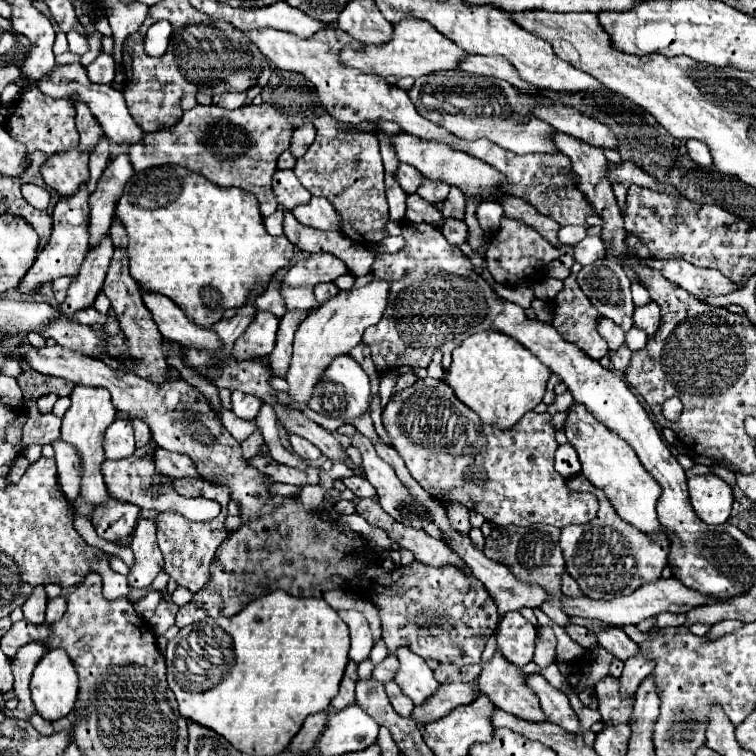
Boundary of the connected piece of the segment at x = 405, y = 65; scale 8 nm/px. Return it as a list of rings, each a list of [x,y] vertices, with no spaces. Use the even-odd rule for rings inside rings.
[[[406,18],[406,22],[400,22],[398,26],[394,26],[394,38],[390,42],[386,42],[384,46],[366,46],[364,50],[342,50],[340,60],[346,66],[360,68],[366,72],[376,70],[376,74],[382,78],[386,78],[386,76],[418,78],[424,74],[432,74],[436,70],[456,70],[458,64],[466,56],[468,56],[468,52],[454,46],[454,42],[450,42],[448,38],[438,34],[438,30],[434,30],[428,22],[418,22],[416,18]]]

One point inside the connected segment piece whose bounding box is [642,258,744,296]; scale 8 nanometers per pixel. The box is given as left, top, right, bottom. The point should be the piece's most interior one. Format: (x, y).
(699, 281)

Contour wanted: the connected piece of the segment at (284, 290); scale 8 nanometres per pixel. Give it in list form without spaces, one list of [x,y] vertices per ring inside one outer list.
[[[280,284],[278,286],[282,298],[284,298],[284,306],[288,312],[312,312],[314,308],[318,308],[320,304],[314,298],[314,288],[312,286],[286,286]]]

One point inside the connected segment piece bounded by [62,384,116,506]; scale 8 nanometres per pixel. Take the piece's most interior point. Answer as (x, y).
(91, 412)

